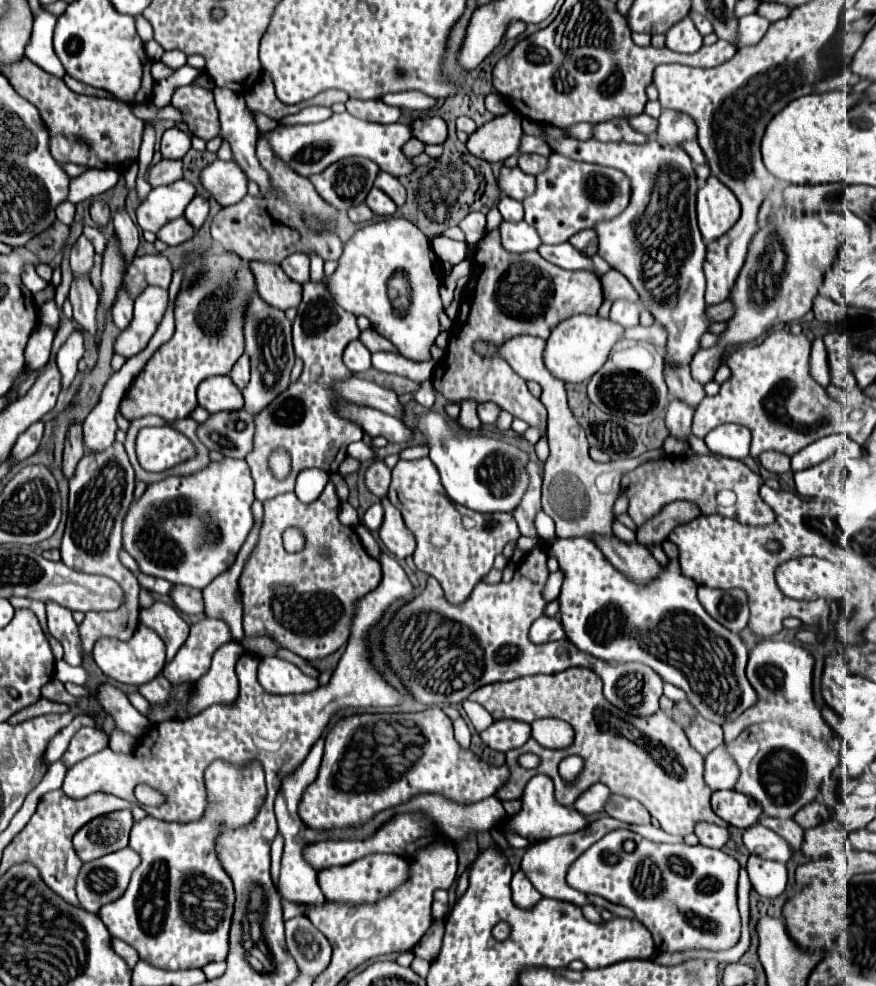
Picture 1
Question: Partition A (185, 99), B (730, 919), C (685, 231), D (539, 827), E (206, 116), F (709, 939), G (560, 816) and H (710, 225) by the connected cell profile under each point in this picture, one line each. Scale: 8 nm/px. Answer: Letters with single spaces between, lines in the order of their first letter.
A E
B F
C
D G
H

